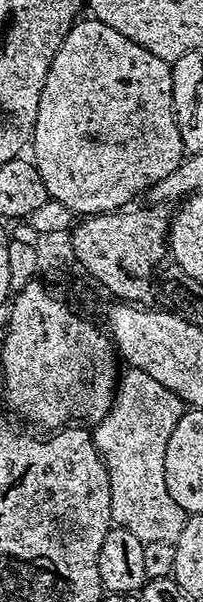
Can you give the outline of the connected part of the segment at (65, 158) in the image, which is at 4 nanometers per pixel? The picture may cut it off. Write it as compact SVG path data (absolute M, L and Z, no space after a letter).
M82 17L73 23L63 44L59 44L59 52L55 52L55 56L51 60L51 68L47 72L47 80L43 84L43 96L39 96L39 112L35 116L33 125L31 150L32 146L31 161L36 166L39 176L43 176L46 195L52 201L67 204L67 208L73 211L74 215L108 214L110 210L128 207L132 203L129 202L132 198L140 199L145 190L151 188L151 184L159 184L159 180L163 180L163 176L175 172L175 168L179 168L181 159L187 154L183 140L179 136L179 128L173 111L173 72L170 63L147 52L147 48L135 44L135 40L127 40L127 36L123 36L123 32L115 32L115 28L103 24L98 18Z

